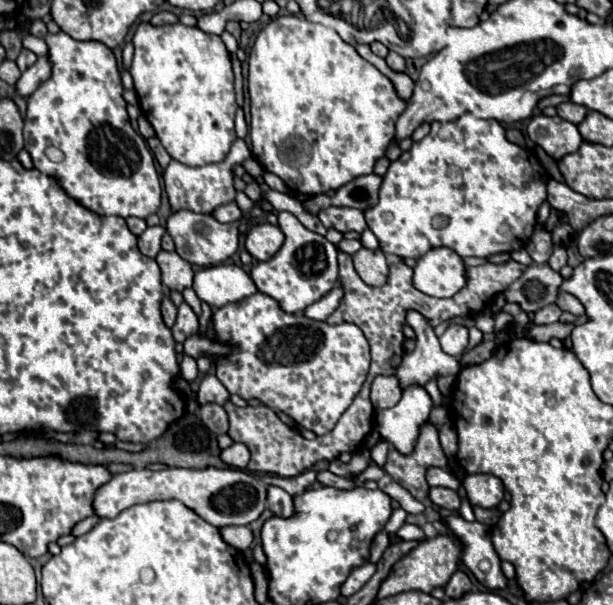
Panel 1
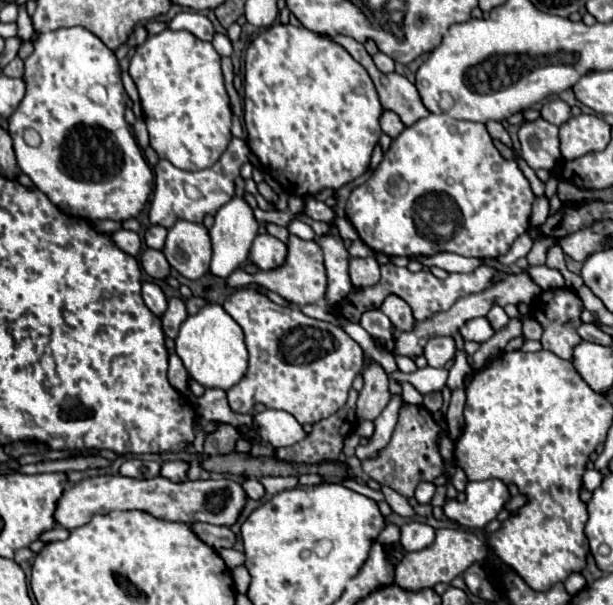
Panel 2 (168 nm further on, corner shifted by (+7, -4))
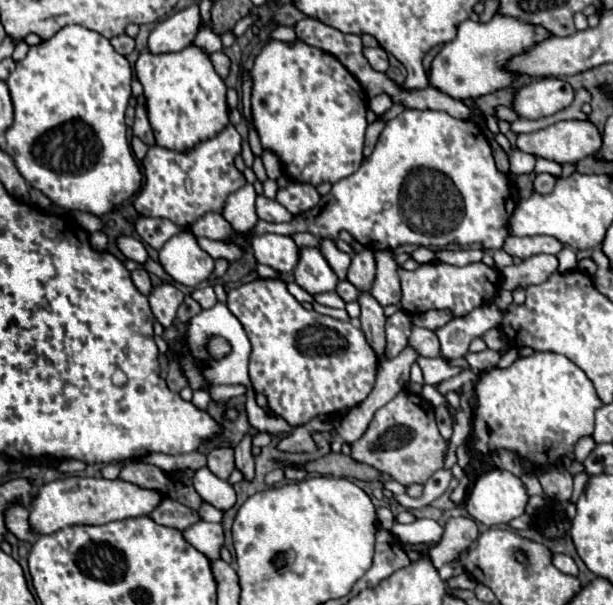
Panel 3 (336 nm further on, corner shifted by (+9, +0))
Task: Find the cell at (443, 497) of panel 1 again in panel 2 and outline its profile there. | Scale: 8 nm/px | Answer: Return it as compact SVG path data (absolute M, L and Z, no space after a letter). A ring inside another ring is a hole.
M495 478L467 482L465 494L467 500L461 504L451 498L447 498L443 504L445 516L465 528L483 528L499 514L503 504L509 500L507 486Z

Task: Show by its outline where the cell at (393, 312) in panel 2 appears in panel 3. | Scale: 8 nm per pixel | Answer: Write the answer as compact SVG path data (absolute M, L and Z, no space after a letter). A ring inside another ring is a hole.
M391 250L373 252L375 256L375 284L371 294L377 298L381 306L399 304L401 302L401 286L399 286L399 266L395 254Z

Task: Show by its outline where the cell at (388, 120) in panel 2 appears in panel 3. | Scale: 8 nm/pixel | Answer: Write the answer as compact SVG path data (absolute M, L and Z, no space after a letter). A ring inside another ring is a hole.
M379 94L379 96L373 96L373 98L369 100L369 108L371 108L377 116L385 114L391 106L393 106L393 102L391 102L391 96L387 96L387 94Z

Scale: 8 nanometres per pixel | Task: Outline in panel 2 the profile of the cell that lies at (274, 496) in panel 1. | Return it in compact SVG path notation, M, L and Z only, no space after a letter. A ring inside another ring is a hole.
M249 478L249 480L245 480L245 482L243 482L243 488L245 488L247 496L253 498L253 500L261 500L261 498L265 496L265 488L261 486L261 482L259 482L257 478Z

